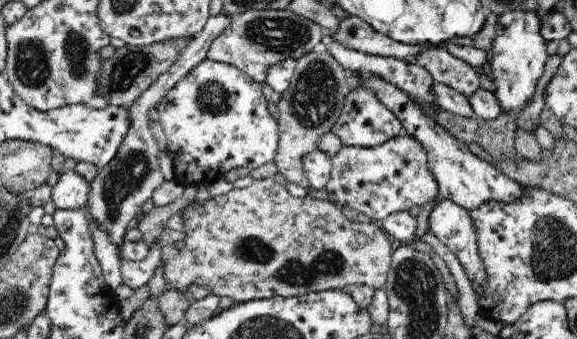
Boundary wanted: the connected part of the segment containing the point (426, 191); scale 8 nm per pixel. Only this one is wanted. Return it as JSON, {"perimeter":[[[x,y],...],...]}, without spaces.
{"perimeter":[[[408,132],[400,133],[374,148],[345,147],[331,158],[332,171],[325,188],[334,199],[334,205],[349,205],[368,215],[373,221],[413,205],[424,205],[439,194],[438,183],[430,177],[427,152]]]}

